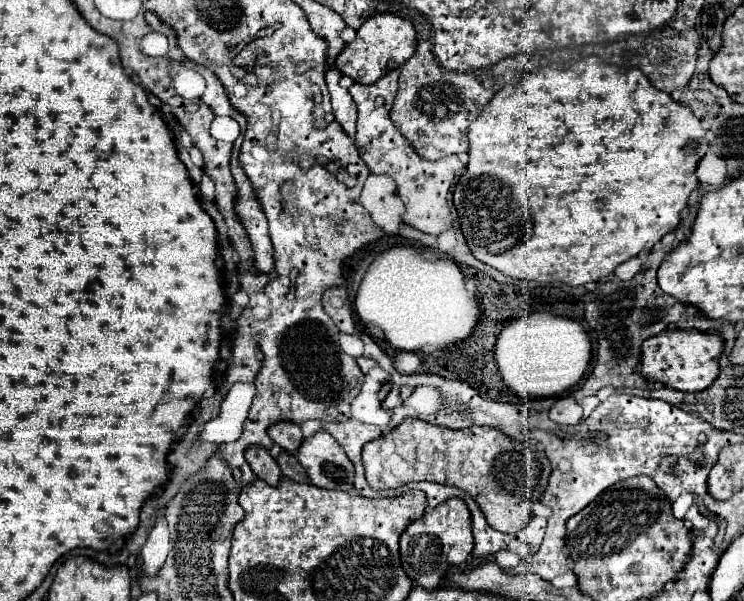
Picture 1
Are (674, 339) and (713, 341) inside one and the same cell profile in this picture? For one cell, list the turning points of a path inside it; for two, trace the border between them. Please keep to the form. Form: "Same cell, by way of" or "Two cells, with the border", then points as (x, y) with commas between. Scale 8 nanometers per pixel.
Same cell, by way of (685, 337)

